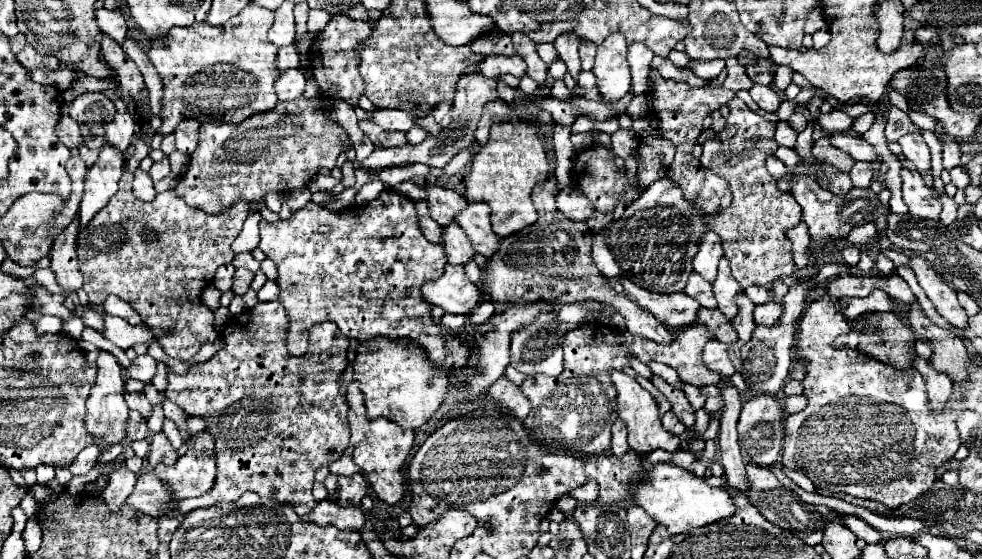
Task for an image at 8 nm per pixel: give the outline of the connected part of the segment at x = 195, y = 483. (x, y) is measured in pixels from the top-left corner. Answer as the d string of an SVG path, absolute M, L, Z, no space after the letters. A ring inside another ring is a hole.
M198 432L192 436L188 452L178 458L174 466L160 464L154 468L154 474L170 484L176 500L206 494L214 486L216 478L214 436L208 432Z

